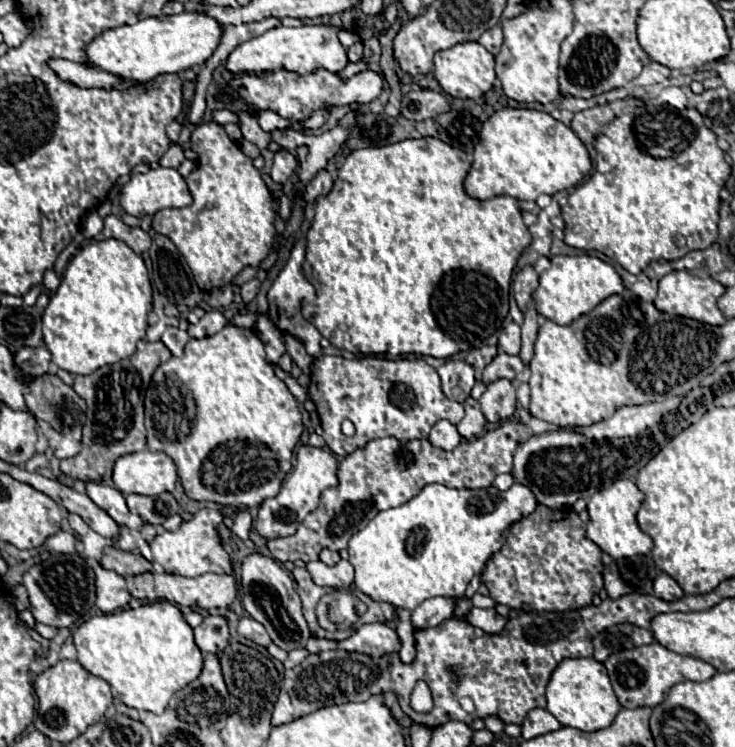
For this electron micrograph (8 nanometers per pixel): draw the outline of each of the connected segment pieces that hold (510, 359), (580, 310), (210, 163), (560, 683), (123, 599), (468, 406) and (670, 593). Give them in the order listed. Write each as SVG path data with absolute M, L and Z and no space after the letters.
M500 351L490 365L486 365L486 369L482 371L482 381L484 383L492 383L500 377L506 377L506 379L514 379L516 373L524 371L524 363L520 361L520 357L514 357L514 355L508 355L504 351Z
M556 255L550 259L550 263L550 269L540 275L540 287L532 293L532 299L538 313L556 321L558 325L572 323L580 315L590 313L606 297L624 291L624 283L616 269L596 255Z
M210 121L210 123L198 123L190 135L192 151L196 153L196 167L186 177L186 185L192 195L192 205L182 209L162 209L154 215L152 229L156 233L162 233L170 237L170 241L180 249L180 253L186 257L196 285L202 291L210 291L216 287L224 287L230 283L244 267L258 267L266 255L272 249L272 237L276 233L274 219L276 213L272 211L270 201L270 189L266 187L260 171L252 165L252 159L246 157L240 147L226 135L224 127Z
M594 657L560 661L548 681L546 699L548 699L548 711L562 725L576 727L580 731L598 731L608 727L622 709L622 705L618 705L618 699L614 697L614 689L610 685L606 667L594 661Z
M88 559L90 567L96 573L96 607L102 613L112 613L130 603L132 595L128 595L126 579L116 571L104 569L98 561Z
M468 397L464 401L464 419L458 423L458 433L464 437L464 439L470 439L470 437L476 437L484 431L484 425L486 425L486 417L482 415L480 411L480 403L472 397Z
M660 573L654 579L654 595L664 599L664 601L676 601L680 597L684 597L684 591L680 589L680 585L666 573Z

